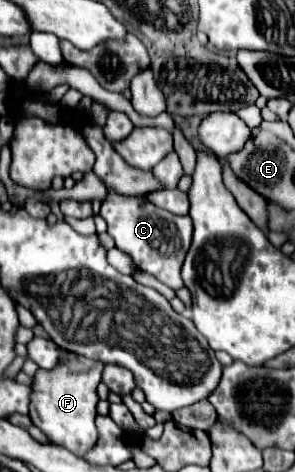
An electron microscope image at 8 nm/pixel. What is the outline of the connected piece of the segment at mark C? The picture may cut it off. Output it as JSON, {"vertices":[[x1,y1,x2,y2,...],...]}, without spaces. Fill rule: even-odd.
{"vertices":[[109,193,107,201,101,205,101,217,107,221,107,233,113,237,115,247,127,253,137,269,151,273,161,283,169,285,173,291,183,287,181,265,191,245,193,223,189,217,179,217,163,211,149,203,145,197,127,197]]}

